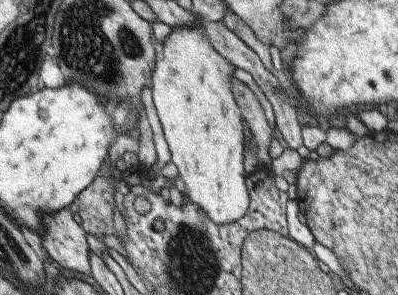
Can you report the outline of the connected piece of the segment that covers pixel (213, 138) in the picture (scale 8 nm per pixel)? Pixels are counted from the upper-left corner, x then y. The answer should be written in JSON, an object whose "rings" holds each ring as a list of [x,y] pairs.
{"rings":[[[195,25],[176,26],[159,46],[160,54],[155,59],[155,69],[151,76],[151,97],[165,143],[169,149],[169,159],[177,168],[177,176],[183,181],[184,195],[217,225],[237,221],[245,215],[250,205],[249,191],[245,189],[243,177],[243,135],[239,105],[232,90],[234,66],[217,53],[203,29]]]}

